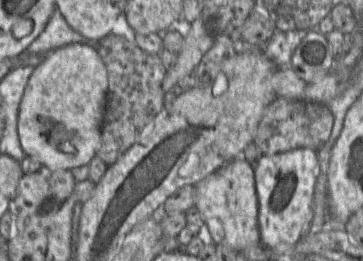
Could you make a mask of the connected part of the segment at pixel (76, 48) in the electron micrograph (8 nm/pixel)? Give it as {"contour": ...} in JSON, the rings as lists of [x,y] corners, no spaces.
{"contour":[[[72,43],[51,51],[35,67],[20,103],[18,137],[24,153],[50,169],[89,165],[101,143],[107,94],[107,70],[93,44]]]}

